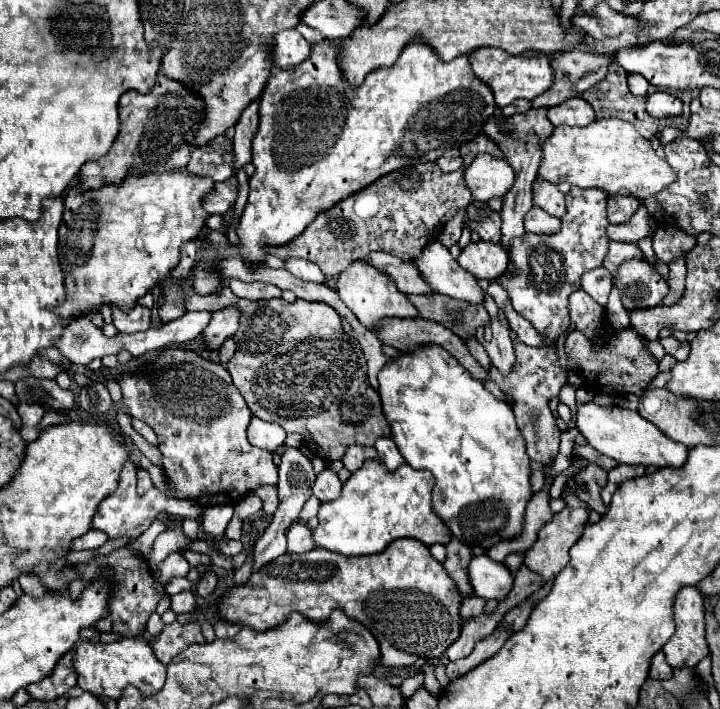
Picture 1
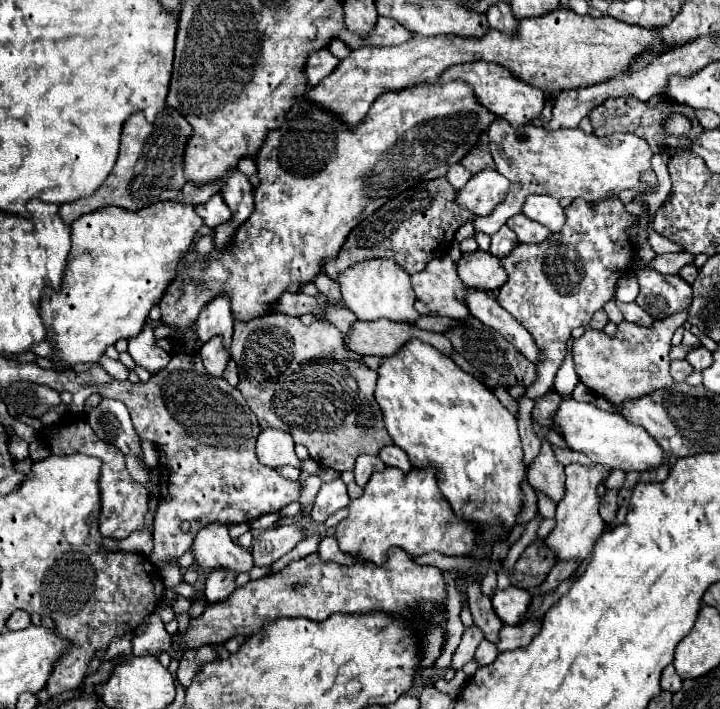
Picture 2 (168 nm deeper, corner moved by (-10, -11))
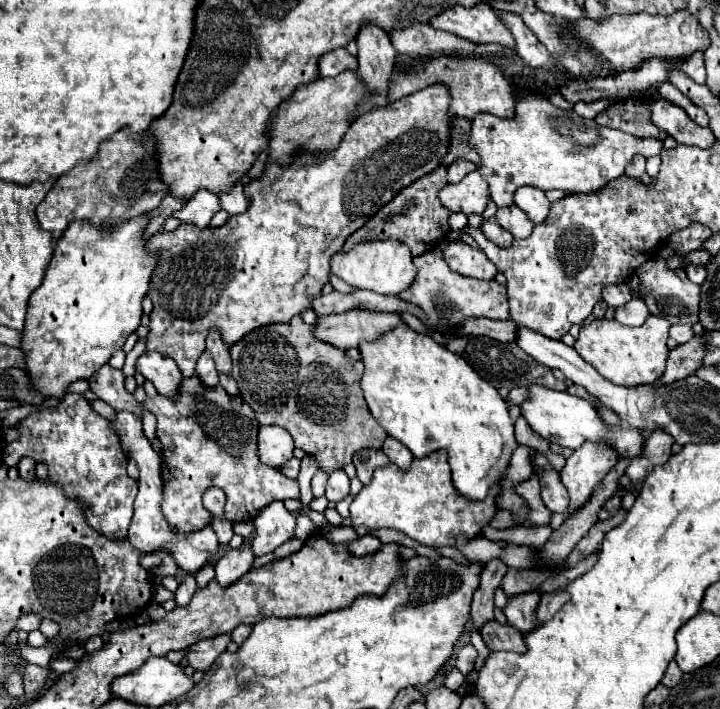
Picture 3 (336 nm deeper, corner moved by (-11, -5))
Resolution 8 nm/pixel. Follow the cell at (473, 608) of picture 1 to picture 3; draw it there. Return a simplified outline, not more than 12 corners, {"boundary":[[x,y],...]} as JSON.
{"boundary":[[462,646],[456,656],[456,668],[468,676],[474,670],[476,648]]}

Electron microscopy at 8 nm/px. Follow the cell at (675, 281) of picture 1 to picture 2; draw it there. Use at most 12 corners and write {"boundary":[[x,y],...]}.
{"boundary":[[687,310],[571,348],[581,382],[613,404],[671,388]]}

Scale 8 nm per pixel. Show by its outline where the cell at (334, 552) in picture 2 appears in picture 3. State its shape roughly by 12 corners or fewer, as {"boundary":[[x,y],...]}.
{"boundary":[[362,536],[348,544],[356,556],[376,552],[382,542],[376,536]]}

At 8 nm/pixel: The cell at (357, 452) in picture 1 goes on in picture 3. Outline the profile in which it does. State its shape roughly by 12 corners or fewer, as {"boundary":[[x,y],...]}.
{"boundary":[[382,450],[356,452],[354,466],[362,484],[378,466],[390,464]]}

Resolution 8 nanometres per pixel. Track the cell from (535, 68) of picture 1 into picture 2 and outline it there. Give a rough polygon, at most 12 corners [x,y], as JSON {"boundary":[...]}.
{"boundary":[[483,60],[447,68],[513,128],[537,118],[543,90]]}

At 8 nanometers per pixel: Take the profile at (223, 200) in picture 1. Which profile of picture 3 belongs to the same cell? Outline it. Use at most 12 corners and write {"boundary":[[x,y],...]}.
{"boundary":[[200,190],[172,216],[206,228],[220,208],[218,194]]}

